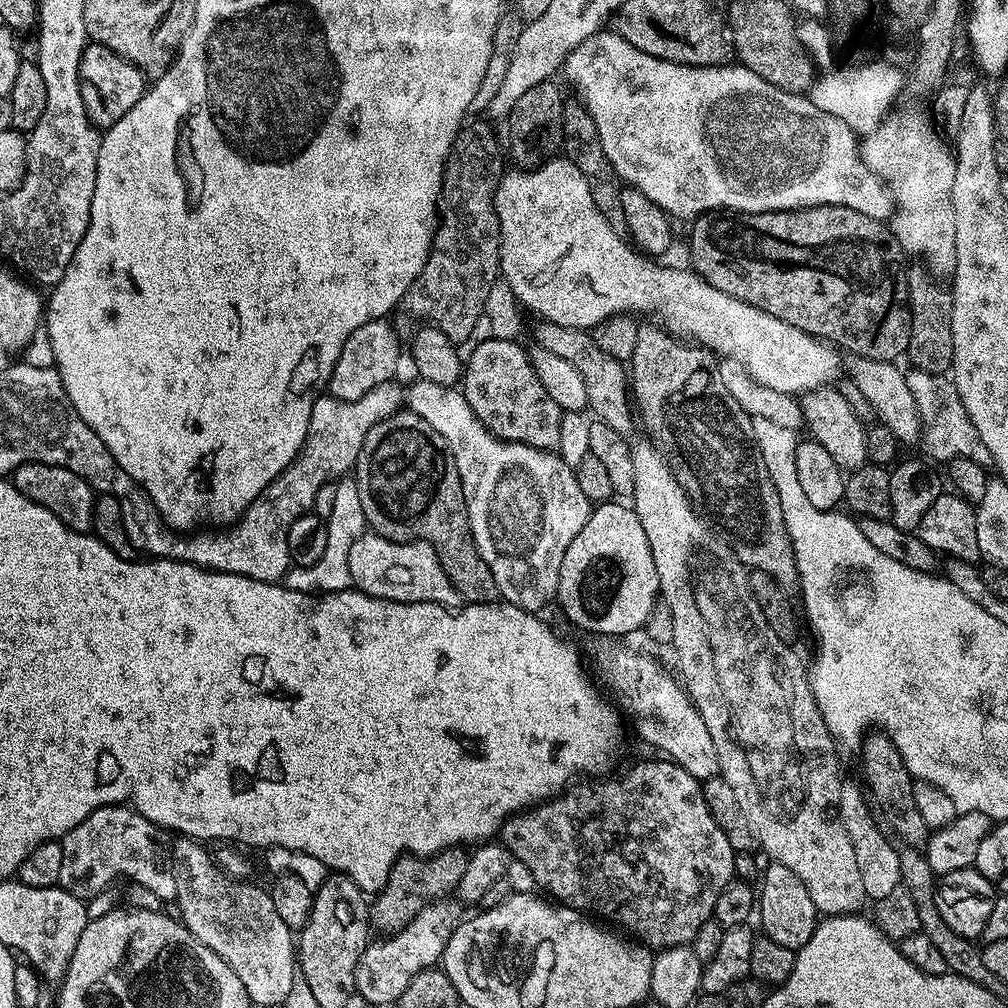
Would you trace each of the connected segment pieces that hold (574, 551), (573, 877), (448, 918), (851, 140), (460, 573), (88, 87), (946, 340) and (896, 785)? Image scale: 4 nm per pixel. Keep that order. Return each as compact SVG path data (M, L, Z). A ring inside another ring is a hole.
M624 502L597 503L586 526L566 546L555 603L576 627L604 636L600 638L612 638L608 636L639 633L659 596L654 554L650 554L650 542L646 542L636 509Z
M656 759L660 760L640 760L637 764L630 765L621 776L612 774L607 778L588 778L583 782L573 783L565 788L559 796L554 796L552 799L544 801L543 804L529 806L513 813L501 824L498 840L503 844L511 859L521 860L530 869L530 874L534 874L537 889L543 890L553 901L564 904L568 908L575 908L578 912L591 914L596 918L605 916L606 919L621 924L625 928L625 930L623 929L625 933L633 932L633 934L628 934L631 934L639 943L649 949L663 950L691 945L698 930L707 920L713 919L712 911L714 902L718 902L718 894L722 894L724 887L736 876L734 866L736 851L730 846L726 834L722 834L718 822L714 822L714 818L706 806L701 781L697 777L691 776L685 768L678 766L672 760Z
M437 902L426 906L405 928L385 935L383 938L373 939L358 958L356 967L356 991L368 1004L395 1005L398 998L402 998L402 990L410 986L414 974L441 963L444 947L448 945L450 934L458 923L456 908L449 902Z
M601 30L595 36L586 38L582 46L578 46L564 60L562 76L572 83L572 88L577 92L579 103L594 120L598 130L598 142L602 142L602 150L606 150L606 158L610 158L610 166L619 174L621 181L629 188L637 188L654 206L658 206L670 218L677 221L691 221L697 216L705 214L720 214L727 210L729 213L738 212L785 212L795 208L813 208L823 204L842 206L856 210L874 220L887 221L894 212L894 201L887 184L880 177L875 176L864 165L858 147L858 135L850 126L846 126L840 118L818 110L807 95L799 92L787 92L778 86L770 86L754 70L745 68L739 62L729 62L718 66L690 66L689 64L675 64L662 58L654 58L626 42L626 38L616 35L611 30Z
M407 410L393 412L378 422L370 434L366 434L366 442L362 442L362 450L356 459L354 479L362 498L364 519L371 531L382 538L393 540L395 544L424 540L434 546L442 562L442 570L446 570L450 582L454 582L454 590L458 590L461 601L469 604L495 604L501 599L498 586L490 574L490 566L482 562L482 554L478 554L472 537L458 466L448 453L442 434L438 434L430 422Z
M89 43L85 48L80 59L80 93L82 106L86 106L86 114L93 128L112 128L114 122L125 116L133 108L134 102L144 96L145 91L146 77L138 66L101 44Z
M916 262L916 264L907 269L908 274L908 309L910 310L910 342L908 343L908 351L906 353L907 359L912 359L910 362L912 368L920 368L923 372L929 372L935 376L942 376L951 373L952 359L954 358L954 334L952 333L952 294L947 287L939 288L937 281L934 279L931 272L924 267L923 263Z
M868 734L863 737L864 749L860 752L860 760L864 763L865 781L863 780L863 783L866 785L867 795L878 809L879 815L881 817L884 815L888 819L887 827L889 829L892 827L905 840L905 845L927 845L930 829L928 823L922 818L922 814L918 814L918 806L914 806L914 794L912 793L914 778L906 770L902 756L898 754L892 739L883 734L872 735Z

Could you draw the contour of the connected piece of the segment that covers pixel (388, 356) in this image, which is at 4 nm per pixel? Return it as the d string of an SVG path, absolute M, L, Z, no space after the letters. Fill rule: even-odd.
M387 319L366 322L366 326L358 326L358 330L346 338L342 354L338 354L338 362L334 362L334 370L328 379L327 391L331 396L339 400L357 400L395 377L392 375L400 364L400 344L388 323Z

